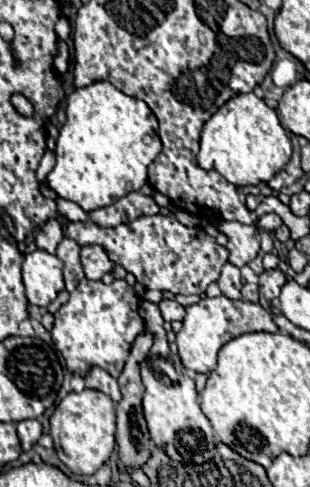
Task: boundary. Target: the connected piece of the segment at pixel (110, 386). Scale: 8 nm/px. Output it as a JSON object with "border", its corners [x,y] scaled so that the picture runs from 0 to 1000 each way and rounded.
{"border":[[[316,752],[290,756],[290,764],[271,772],[271,784],[277,784],[277,797],[323,801],[323,805],[348,809],[368,825],[381,825],[381,821],[394,817],[374,776],[361,776],[342,760],[329,760],[329,756],[316,756]]]}

